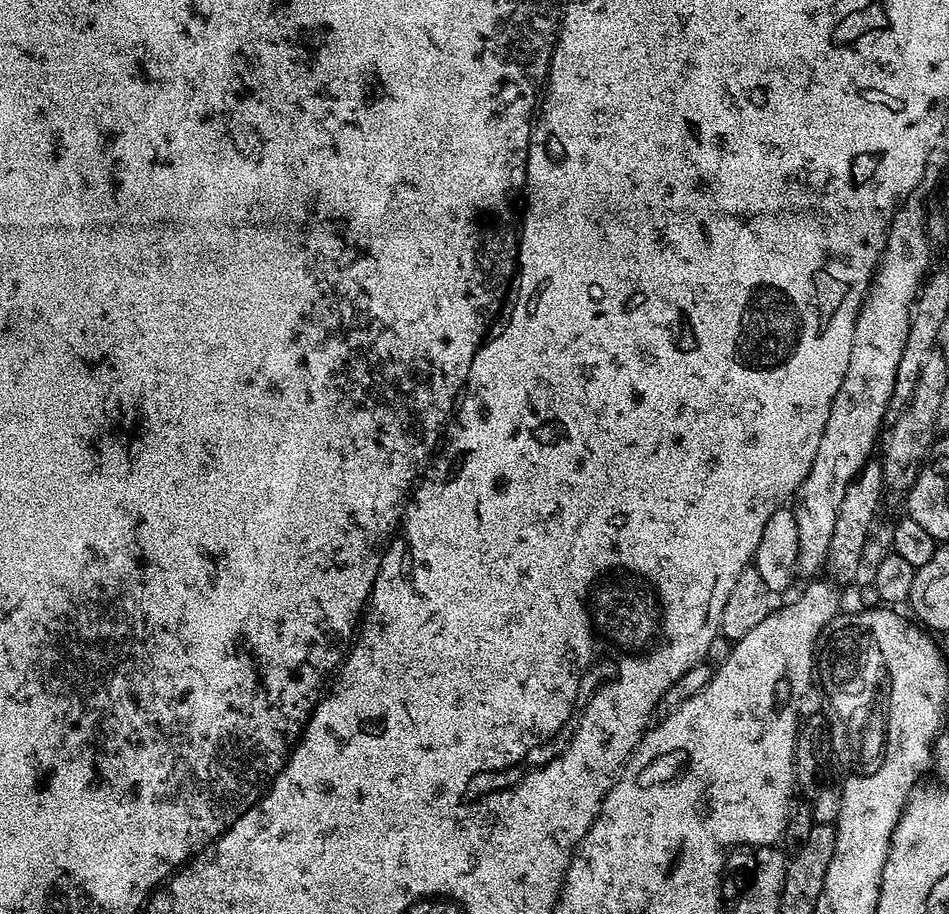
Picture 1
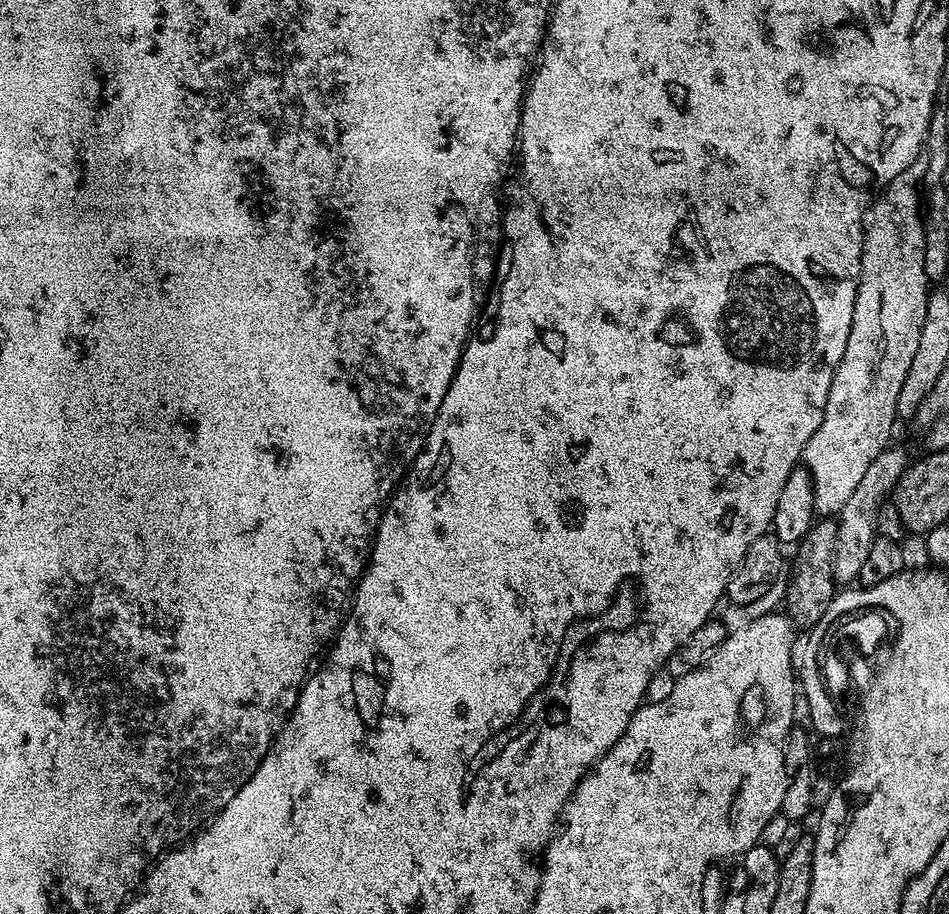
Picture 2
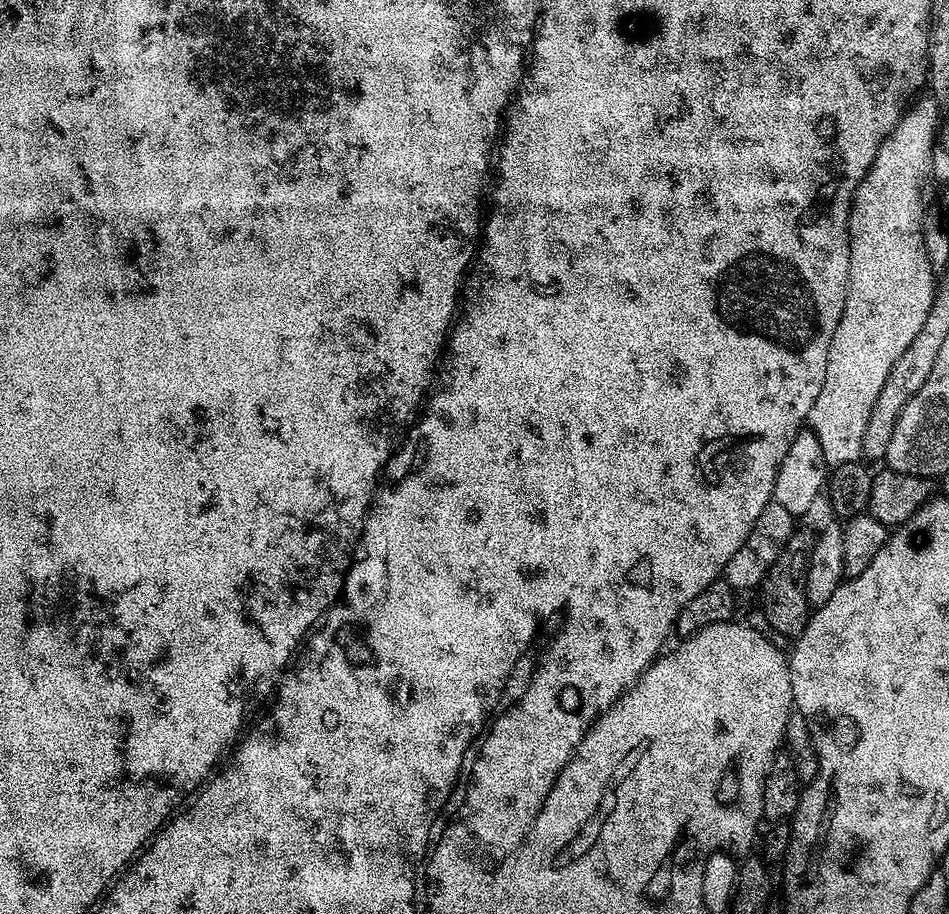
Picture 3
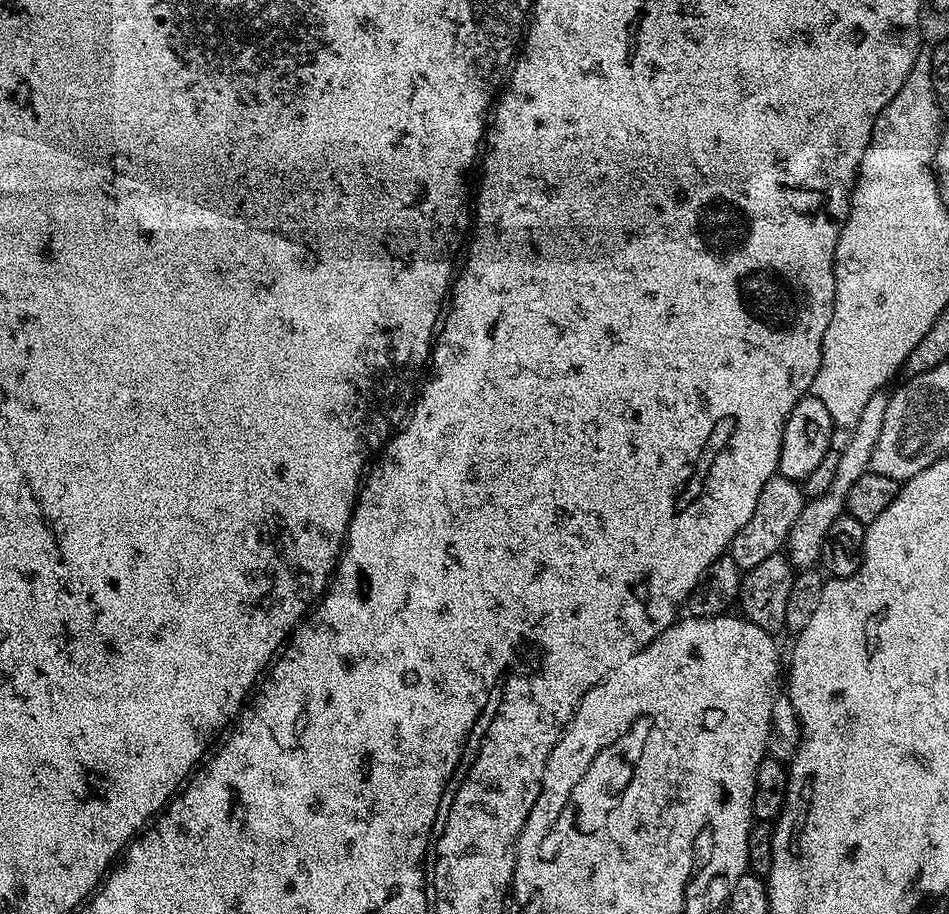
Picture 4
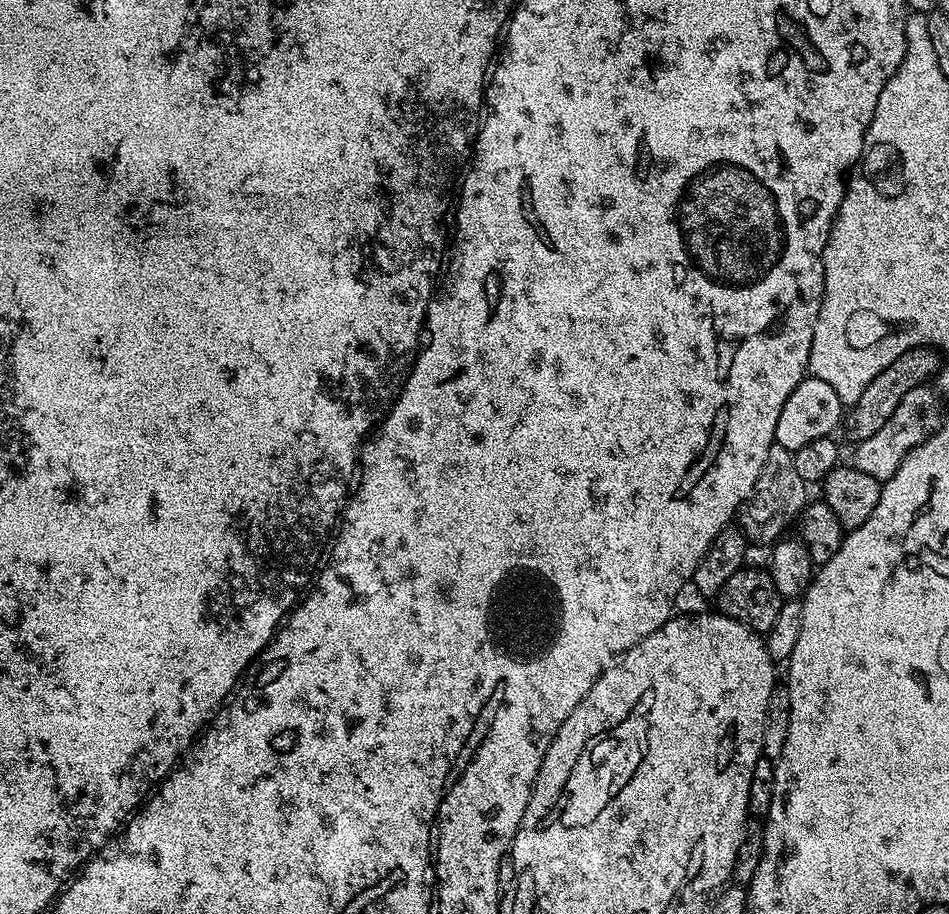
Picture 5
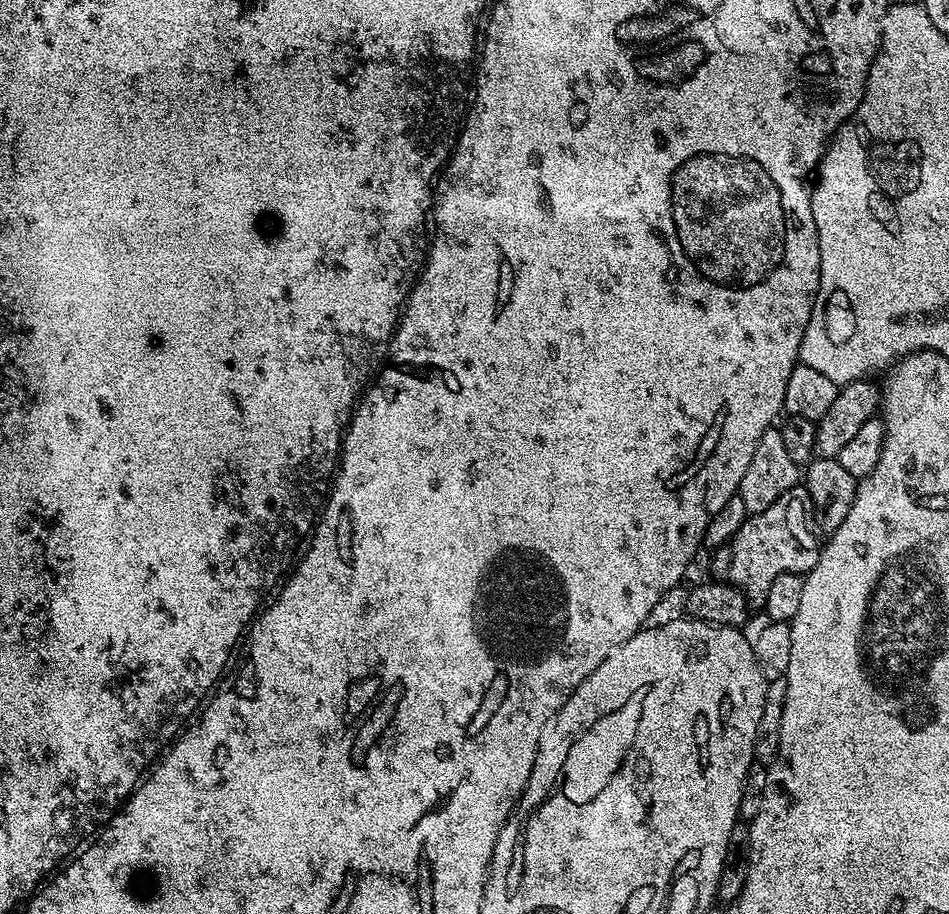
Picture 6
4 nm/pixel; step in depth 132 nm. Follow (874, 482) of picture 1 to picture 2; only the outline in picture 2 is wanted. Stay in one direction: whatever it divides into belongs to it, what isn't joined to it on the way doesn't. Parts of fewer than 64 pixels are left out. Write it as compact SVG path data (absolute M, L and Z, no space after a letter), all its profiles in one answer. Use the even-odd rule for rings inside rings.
M820 518L803 533L800 549L796 552L796 561L791 561L792 581L786 584L786 615L797 629L811 630L813 626L833 607L838 585L834 578L834 550L838 538L838 526L835 519Z

